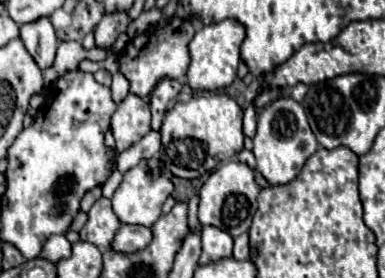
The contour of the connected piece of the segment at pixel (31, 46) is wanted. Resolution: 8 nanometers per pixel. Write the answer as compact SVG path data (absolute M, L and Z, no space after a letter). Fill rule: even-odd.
M44 17L34 23L20 27L20 39L24 41L24 47L34 57L36 65L44 71L54 63L56 49L58 49L58 37L54 33L52 23Z

